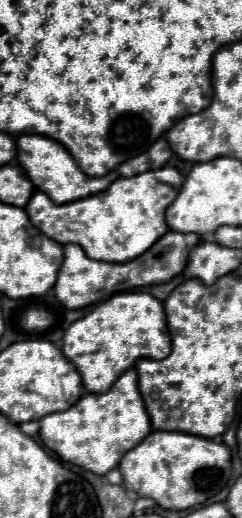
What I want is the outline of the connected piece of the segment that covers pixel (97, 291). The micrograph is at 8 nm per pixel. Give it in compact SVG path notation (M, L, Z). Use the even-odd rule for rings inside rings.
M167 231L141 257L127 261L127 263L95 261L95 259L89 259L79 245L65 245L65 261L59 271L57 283L53 287L55 295L67 309L83 309L87 305L99 303L115 293L127 291L127 289L167 283L185 269L191 249L195 249L199 243L201 243L201 235L197 235L197 233Z

